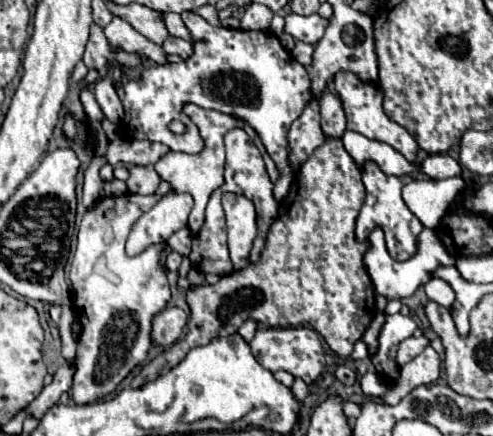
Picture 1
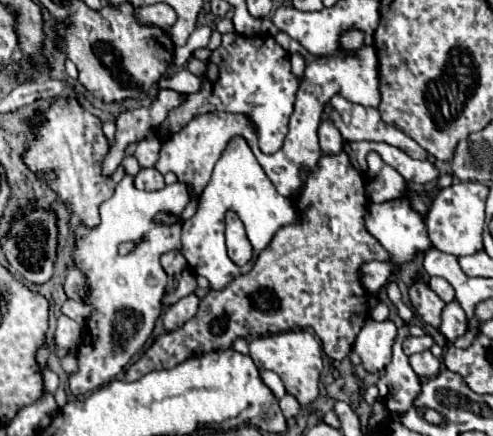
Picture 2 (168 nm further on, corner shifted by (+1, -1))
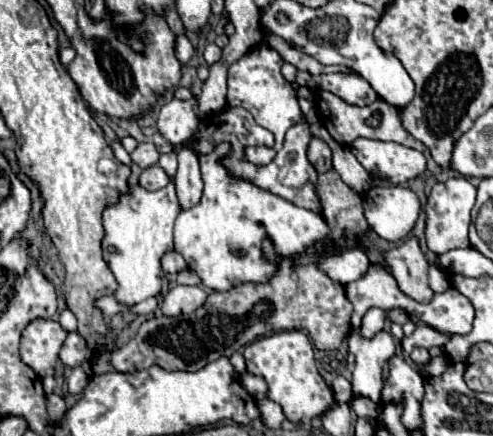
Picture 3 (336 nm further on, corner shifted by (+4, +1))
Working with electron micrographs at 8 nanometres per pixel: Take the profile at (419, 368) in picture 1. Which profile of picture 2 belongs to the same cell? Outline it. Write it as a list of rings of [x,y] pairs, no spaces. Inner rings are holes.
[[[430,351],[410,355],[410,365],[420,377],[434,377],[438,375],[438,369],[440,369],[440,361]]]

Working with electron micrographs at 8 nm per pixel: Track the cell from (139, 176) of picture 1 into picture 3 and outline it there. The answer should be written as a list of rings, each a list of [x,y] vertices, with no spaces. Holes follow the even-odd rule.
[[[151,165],[147,169],[143,169],[141,177],[139,177],[139,185],[147,191],[157,191],[161,187],[165,187],[171,179],[165,175],[165,171],[159,165]]]

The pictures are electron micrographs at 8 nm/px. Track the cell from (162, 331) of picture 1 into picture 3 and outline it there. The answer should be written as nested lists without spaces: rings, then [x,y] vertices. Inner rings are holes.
[[[175,285],[167,295],[161,305],[161,311],[165,317],[177,317],[185,313],[193,313],[205,303],[207,293],[199,287],[185,287],[185,285]]]

